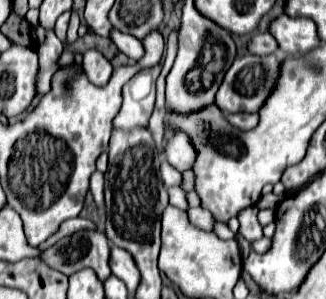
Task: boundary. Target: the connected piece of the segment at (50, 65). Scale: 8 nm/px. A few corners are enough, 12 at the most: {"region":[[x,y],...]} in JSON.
{"region":[[53,29],[37,47],[37,95],[49,93],[63,43]]}

